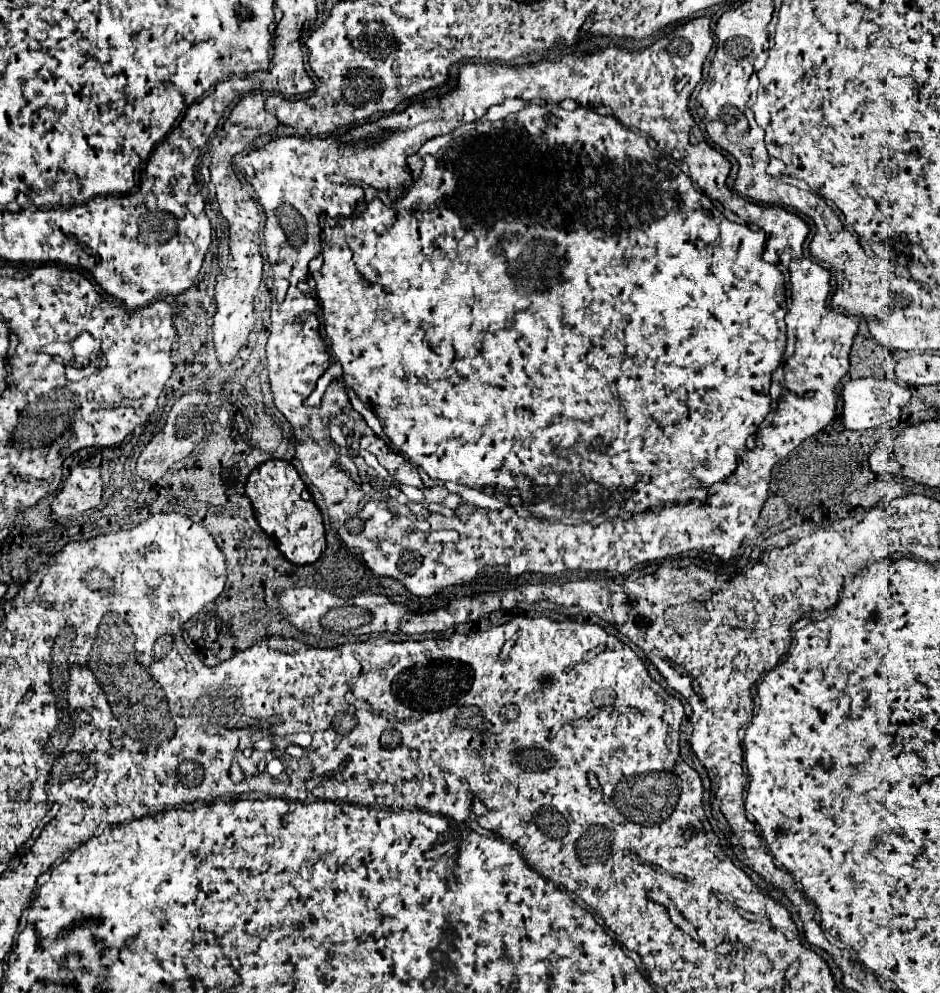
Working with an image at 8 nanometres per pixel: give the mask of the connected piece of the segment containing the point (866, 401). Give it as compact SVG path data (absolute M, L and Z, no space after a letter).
M858 378L850 380L842 388L842 424L848 430L868 430L878 428L890 420L896 420L902 410L910 402L910 390L890 382L890 380L878 380L878 378Z

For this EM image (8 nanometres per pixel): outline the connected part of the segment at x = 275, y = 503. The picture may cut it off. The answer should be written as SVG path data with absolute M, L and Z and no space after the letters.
M268 460L262 466L258 466L248 476L246 494L252 500L254 516L260 528L268 532L268 536L276 542L278 550L284 554L284 558L288 558L288 562L304 566L316 562L322 556L326 548L322 514L290 462Z

